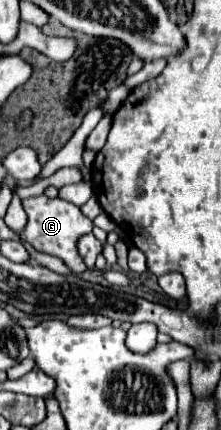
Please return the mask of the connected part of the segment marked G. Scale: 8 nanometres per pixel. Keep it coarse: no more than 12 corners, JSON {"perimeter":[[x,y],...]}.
{"perimeter":[[46,195],[24,199],[20,233],[36,251],[60,257],[76,275],[76,253],[94,229],[76,205]]}

